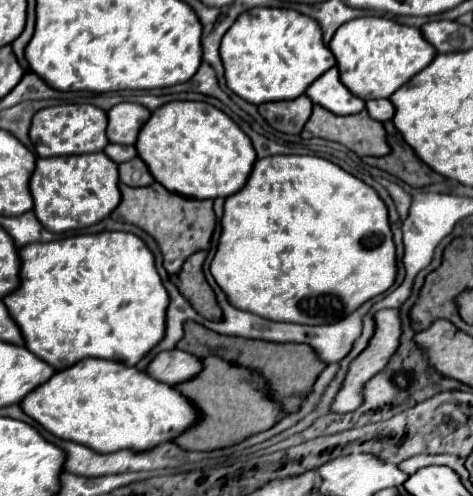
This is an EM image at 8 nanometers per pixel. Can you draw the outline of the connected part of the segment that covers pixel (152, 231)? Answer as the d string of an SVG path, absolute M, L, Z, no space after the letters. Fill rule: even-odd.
M125 183L119 185L121 189L121 203L113 211L111 219L115 221L125 221L131 225L141 227L147 231L157 243L163 253L163 265L167 273L179 273L185 259L201 249L211 247L211 235L215 231L215 211L213 211L213 201L199 201L199 199L189 199L181 197L177 193L167 191L161 187L161 183L153 183L149 187L127 187Z

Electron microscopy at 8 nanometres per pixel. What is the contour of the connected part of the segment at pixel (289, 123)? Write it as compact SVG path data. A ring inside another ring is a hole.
M301 95L291 101L275 101L275 103L263 103L259 105L259 113L265 117L265 121L277 129L277 131L289 131L291 135L297 135L303 125L307 123L311 115L311 99L307 95Z

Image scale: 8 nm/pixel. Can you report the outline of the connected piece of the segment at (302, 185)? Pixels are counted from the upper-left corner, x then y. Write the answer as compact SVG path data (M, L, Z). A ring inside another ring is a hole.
M275 155L259 159L247 185L225 201L223 233L211 263L217 285L243 311L301 325L337 323L365 301L385 293L397 279L395 243L387 207L377 191L327 159Z

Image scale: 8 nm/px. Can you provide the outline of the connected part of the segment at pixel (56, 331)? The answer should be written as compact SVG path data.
M105 231L97 235L71 235L53 243L21 247L21 285L3 303L21 327L25 347L45 359L57 371L71 367L87 357L123 361L137 365L165 337L165 311L169 293L161 283L153 253L133 233Z

